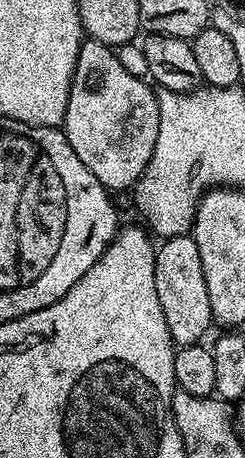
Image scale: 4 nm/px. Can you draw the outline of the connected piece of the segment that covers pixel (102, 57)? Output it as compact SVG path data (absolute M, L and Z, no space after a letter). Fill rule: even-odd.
M85 37L80 44L76 61L76 77L70 88L68 107L64 113L62 129L70 140L70 148L78 152L78 160L98 176L98 180L109 191L135 187L144 174L158 140L158 100L156 90L143 78L136 78L122 66L117 58L117 51L111 46L104 46L98 40Z

